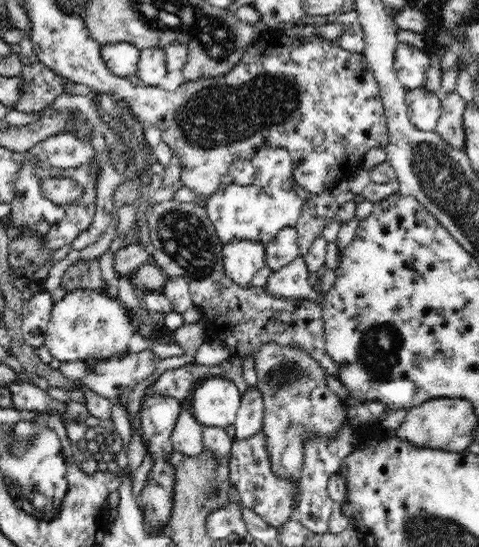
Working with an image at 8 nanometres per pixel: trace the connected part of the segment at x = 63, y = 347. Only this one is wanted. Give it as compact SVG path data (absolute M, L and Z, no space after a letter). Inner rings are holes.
M78 289L67 292L52 308L45 346L60 363L84 361L92 363L118 356L127 348L130 337L137 331L132 315L106 292Z

